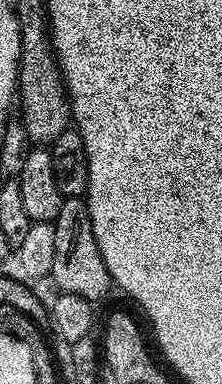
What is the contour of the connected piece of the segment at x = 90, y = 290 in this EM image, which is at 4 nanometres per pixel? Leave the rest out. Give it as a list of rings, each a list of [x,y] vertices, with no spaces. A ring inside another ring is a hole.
[[[79,196],[64,197],[57,219],[52,225],[55,230],[55,266],[51,277],[52,283],[57,283],[56,287],[60,291],[79,294],[79,298],[90,302],[103,299],[109,288],[114,287],[114,283],[103,262],[103,254],[95,242],[88,203]]]

